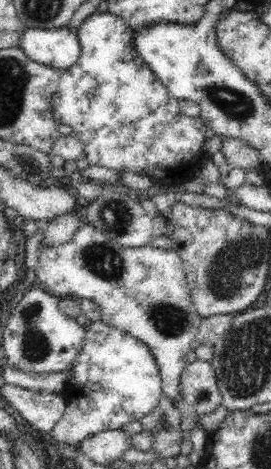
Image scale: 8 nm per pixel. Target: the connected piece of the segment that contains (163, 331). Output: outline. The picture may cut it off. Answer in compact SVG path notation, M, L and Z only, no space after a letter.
M85 220L76 230L74 237L59 246L39 246L39 264L35 270L35 286L44 289L57 298L89 299L101 310L101 321L116 330L128 333L136 340L148 346L156 358L162 380L162 397L169 399L177 409L183 398L181 391L181 374L187 364L189 345L196 339L199 326L204 318L197 313L186 282L183 262L177 250L153 247L153 244L139 248L121 246L105 236L103 231L95 228Z

